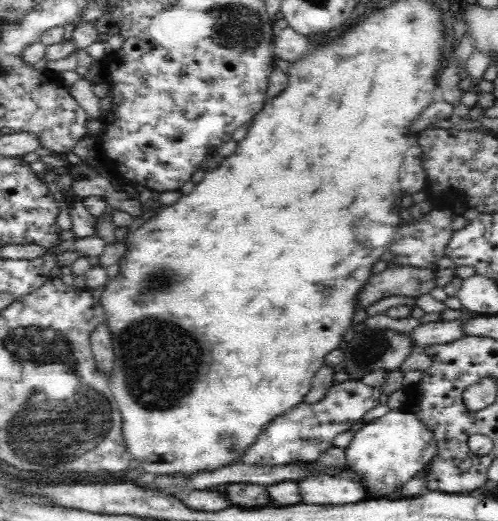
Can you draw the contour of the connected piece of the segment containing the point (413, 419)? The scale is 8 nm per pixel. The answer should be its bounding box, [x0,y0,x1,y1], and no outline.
[345,408,438,497]

